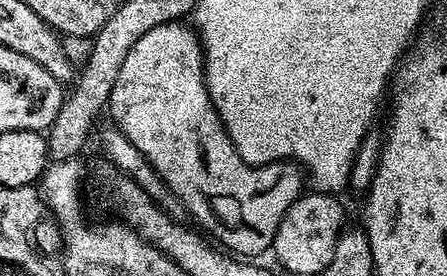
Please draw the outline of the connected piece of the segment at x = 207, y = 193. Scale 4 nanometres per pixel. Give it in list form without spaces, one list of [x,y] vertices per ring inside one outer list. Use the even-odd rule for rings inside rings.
[[[182,21],[156,25],[156,29],[144,33],[144,37],[140,37],[140,41],[128,49],[128,57],[124,57],[124,65],[120,65],[116,85],[110,94],[108,115],[114,118],[111,119],[113,126],[122,131],[124,137],[128,137],[128,141],[140,149],[140,153],[144,153],[152,169],[160,173],[166,188],[186,207],[186,215],[194,218],[193,222],[211,240],[217,241],[235,256],[258,257],[254,255],[262,255],[265,251],[267,254],[273,248],[276,229],[284,213],[288,213],[292,204],[304,194],[304,171],[293,161],[254,167],[246,163],[240,153],[236,153],[236,145],[232,145],[208,97],[202,41],[198,38],[197,30],[186,25]]]

